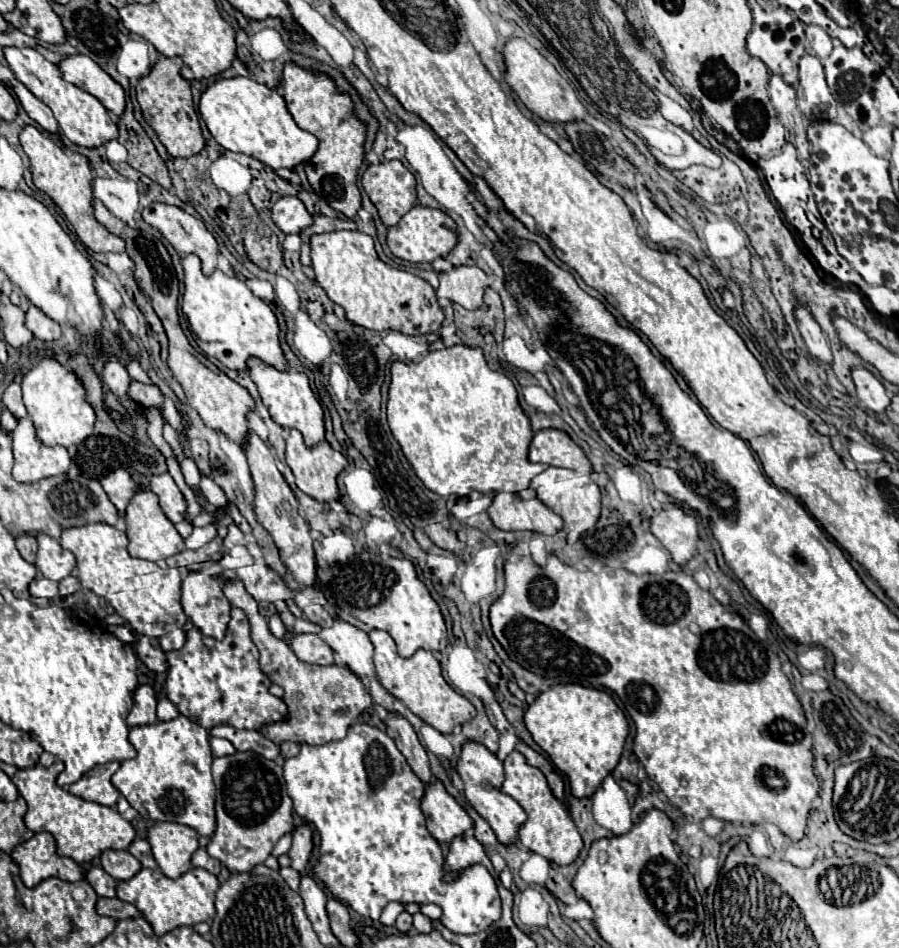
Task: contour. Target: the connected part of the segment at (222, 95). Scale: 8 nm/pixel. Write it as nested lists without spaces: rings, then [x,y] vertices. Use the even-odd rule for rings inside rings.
[[[249,77],[219,79],[209,85],[201,95],[199,113],[221,147],[255,157],[271,169],[295,169],[299,163],[309,161],[317,151],[317,137],[297,127],[285,107],[285,99],[275,89]]]

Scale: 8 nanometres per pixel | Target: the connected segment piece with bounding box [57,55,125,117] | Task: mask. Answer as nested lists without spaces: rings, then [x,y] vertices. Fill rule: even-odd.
[[[85,55],[65,57],[57,67],[61,69],[65,81],[97,97],[107,111],[111,111],[117,117],[123,113],[125,109],[123,87],[117,81],[113,81],[91,57]]]

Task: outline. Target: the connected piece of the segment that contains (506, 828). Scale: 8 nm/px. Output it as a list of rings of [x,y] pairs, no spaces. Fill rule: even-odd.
[[[465,741],[463,747],[461,747],[461,757],[457,761],[457,775],[463,781],[463,793],[465,793],[467,801],[491,825],[497,839],[501,843],[505,843],[505,845],[513,843],[517,839],[517,831],[523,825],[523,821],[527,819],[527,815],[525,815],[525,811],[521,809],[521,805],[515,799],[511,799],[509,795],[499,791],[505,773],[503,773],[503,763],[495,757],[495,753],[491,753],[481,743]]]

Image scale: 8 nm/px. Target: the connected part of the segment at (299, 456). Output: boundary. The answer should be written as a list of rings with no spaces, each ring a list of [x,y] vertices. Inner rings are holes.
[[[291,429],[287,439],[285,439],[285,461],[287,465],[291,467],[293,475],[295,475],[295,483],[297,487],[307,493],[309,497],[317,499],[317,501],[331,501],[331,499],[339,499],[339,493],[337,493],[337,475],[347,467],[347,459],[343,457],[343,453],[331,449],[331,445],[327,441],[321,441],[317,443],[315,447],[305,447],[303,443],[303,437],[299,431]]]

